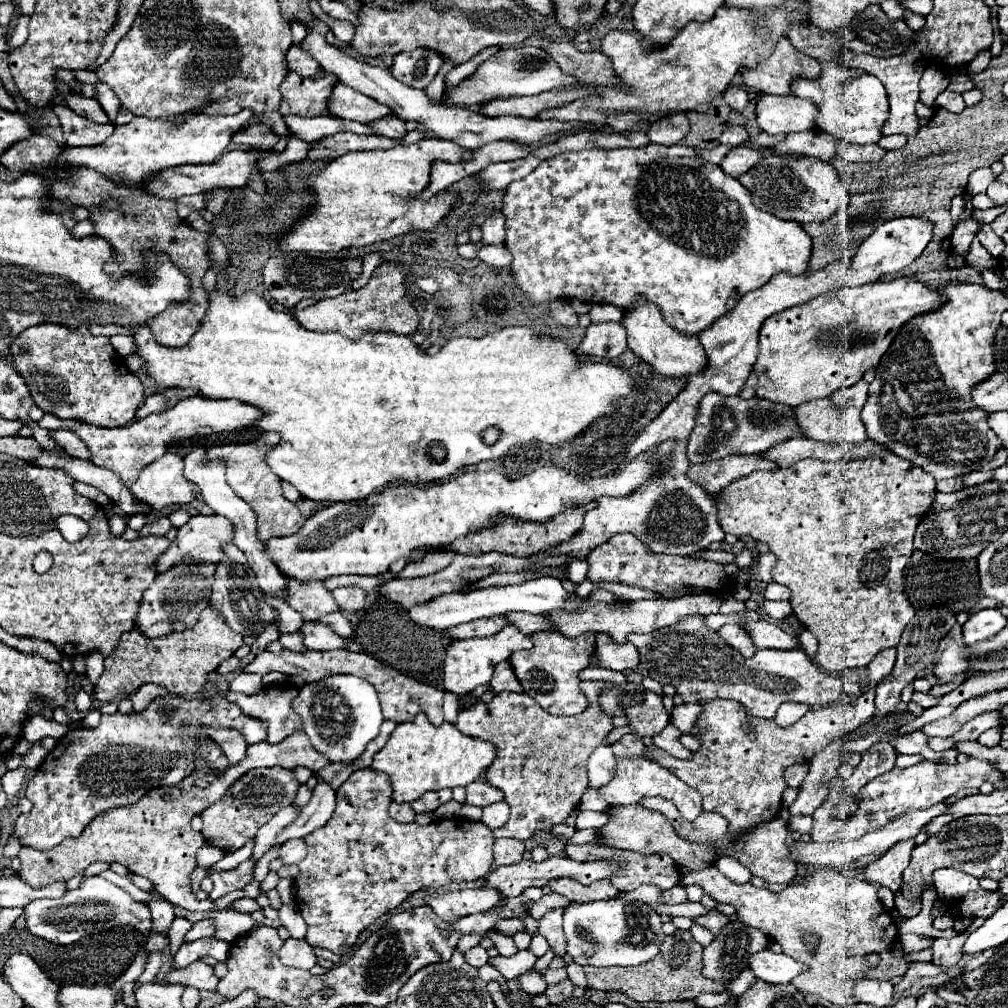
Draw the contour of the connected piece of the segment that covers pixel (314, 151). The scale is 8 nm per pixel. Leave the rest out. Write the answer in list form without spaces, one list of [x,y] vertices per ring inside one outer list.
[[[418,130],[408,132],[404,139],[390,139],[380,135],[356,135],[356,133],[338,133],[332,137],[324,137],[318,145],[314,145],[308,153],[308,159],[336,159],[352,149],[390,149],[394,145],[410,145],[424,136]]]

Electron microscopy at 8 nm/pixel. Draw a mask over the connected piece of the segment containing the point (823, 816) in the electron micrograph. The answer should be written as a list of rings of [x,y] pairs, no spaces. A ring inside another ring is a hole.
[[[968,759],[968,763],[962,765],[938,765],[932,761],[922,761],[918,765],[900,769],[894,767],[888,773],[878,775],[876,779],[868,781],[864,787],[858,789],[858,807],[856,813],[844,821],[838,821],[832,815],[834,805],[838,805],[838,799],[844,793],[844,781],[840,777],[835,777],[830,783],[830,797],[814,811],[814,827],[810,831],[812,841],[836,841],[836,839],[858,839],[860,835],[864,835],[868,829],[880,829],[884,827],[890,819],[906,813],[910,807],[914,809],[924,809],[930,807],[938,801],[944,801],[946,797],[956,795],[960,789],[968,789],[974,787],[978,789],[984,781],[1000,781],[1004,775],[988,761],[978,761],[978,759]]]

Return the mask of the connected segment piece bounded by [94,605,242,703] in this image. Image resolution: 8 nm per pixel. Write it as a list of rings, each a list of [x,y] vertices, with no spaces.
[[[208,605],[194,627],[184,631],[174,631],[170,635],[150,639],[140,629],[132,629],[124,633],[112,651],[104,659],[104,671],[96,683],[96,699],[102,703],[112,701],[116,695],[130,695],[142,683],[156,683],[164,685],[174,695],[194,695],[204,689],[208,683],[208,673],[214,671],[222,661],[230,659],[234,651],[242,645],[242,635],[232,631],[226,623],[224,615]]]

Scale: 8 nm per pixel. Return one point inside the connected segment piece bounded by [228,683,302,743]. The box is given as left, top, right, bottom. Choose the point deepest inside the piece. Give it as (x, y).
(273, 704)

